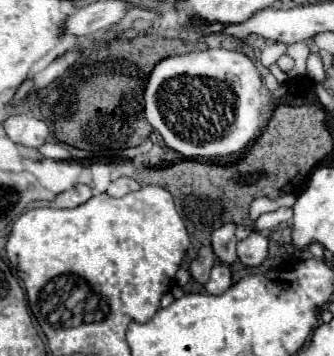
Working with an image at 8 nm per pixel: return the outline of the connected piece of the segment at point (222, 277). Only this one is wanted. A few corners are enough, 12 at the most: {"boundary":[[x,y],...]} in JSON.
{"boundary":[[215,264],[205,284],[209,294],[223,294],[231,286],[231,272]]}

